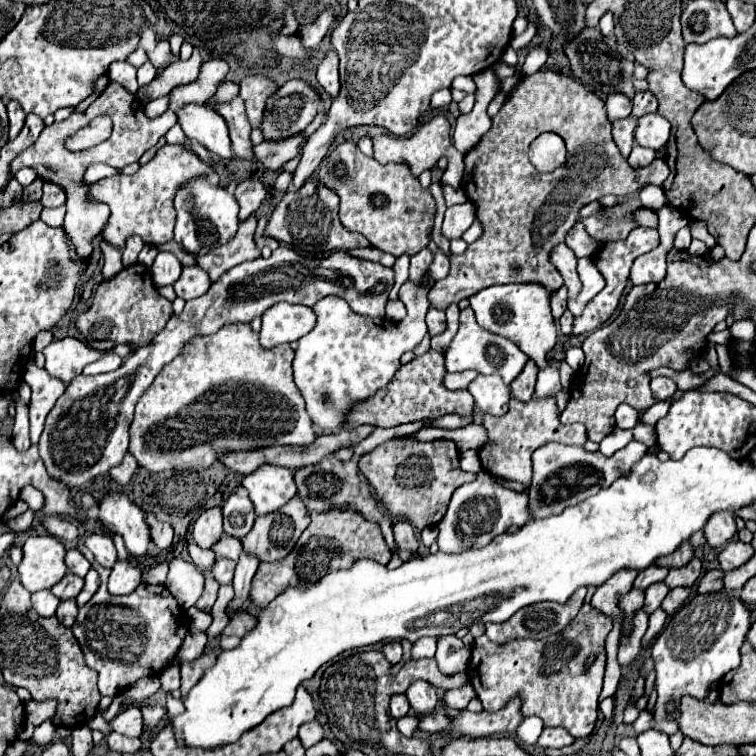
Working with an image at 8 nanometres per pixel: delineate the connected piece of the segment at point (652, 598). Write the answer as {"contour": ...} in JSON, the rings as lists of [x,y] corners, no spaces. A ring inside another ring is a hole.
{"contour":[[[658,582],[658,584],[652,584],[648,590],[646,590],[646,600],[644,600],[644,612],[646,614],[652,614],[654,610],[660,608],[662,600],[666,598],[668,594],[668,586],[664,582]]]}

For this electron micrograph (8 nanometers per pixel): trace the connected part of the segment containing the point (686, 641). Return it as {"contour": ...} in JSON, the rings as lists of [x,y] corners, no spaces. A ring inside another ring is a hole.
{"contour":[[[730,590],[698,594],[670,618],[666,628],[652,644],[658,692],[658,700],[654,706],[654,722],[678,718],[678,702],[682,696],[692,694],[694,698],[704,700],[708,696],[710,686],[720,682],[724,674],[728,674],[740,664],[740,648],[748,626],[752,626],[750,610]]]}

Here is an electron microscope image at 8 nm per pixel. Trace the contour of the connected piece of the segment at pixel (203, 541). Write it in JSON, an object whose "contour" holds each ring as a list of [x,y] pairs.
{"contour":[[[220,508],[204,510],[192,528],[192,538],[200,548],[210,548],[212,544],[216,544],[220,540],[222,534],[224,534],[224,530],[222,530]]]}

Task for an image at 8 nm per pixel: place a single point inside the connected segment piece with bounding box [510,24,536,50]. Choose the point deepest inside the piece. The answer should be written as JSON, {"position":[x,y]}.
{"position":[518,42]}

